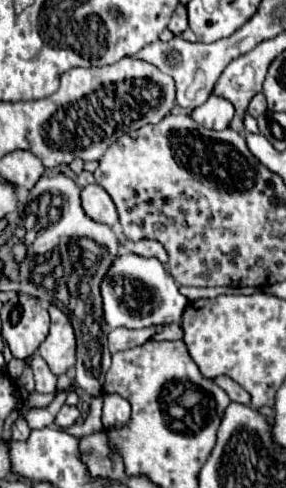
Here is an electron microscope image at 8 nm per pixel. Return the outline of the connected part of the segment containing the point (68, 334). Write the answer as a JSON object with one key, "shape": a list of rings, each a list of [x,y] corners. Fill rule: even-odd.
{"shape":[[[50,305],[48,311],[52,317],[50,335],[38,347],[38,353],[54,375],[64,375],[76,363],[76,337],[68,317],[56,305]]]}

